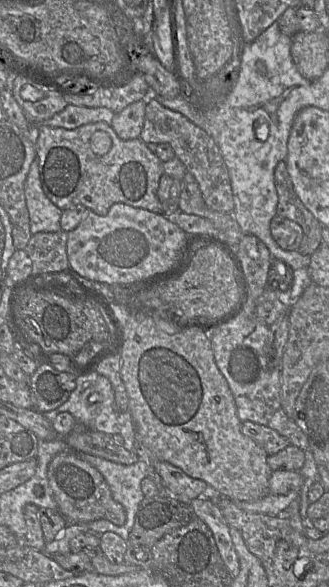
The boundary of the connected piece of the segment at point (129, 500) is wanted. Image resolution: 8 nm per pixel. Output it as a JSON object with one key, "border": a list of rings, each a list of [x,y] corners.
{"border":[[[86,453],[77,454],[101,473],[113,499],[121,504],[126,512],[126,521],[122,526],[117,526],[106,519],[99,519],[88,523],[90,530],[100,536],[106,532],[114,532],[127,541],[139,505],[144,499],[141,482],[149,476],[150,465],[143,460],[138,460],[131,465],[123,465]]]}

